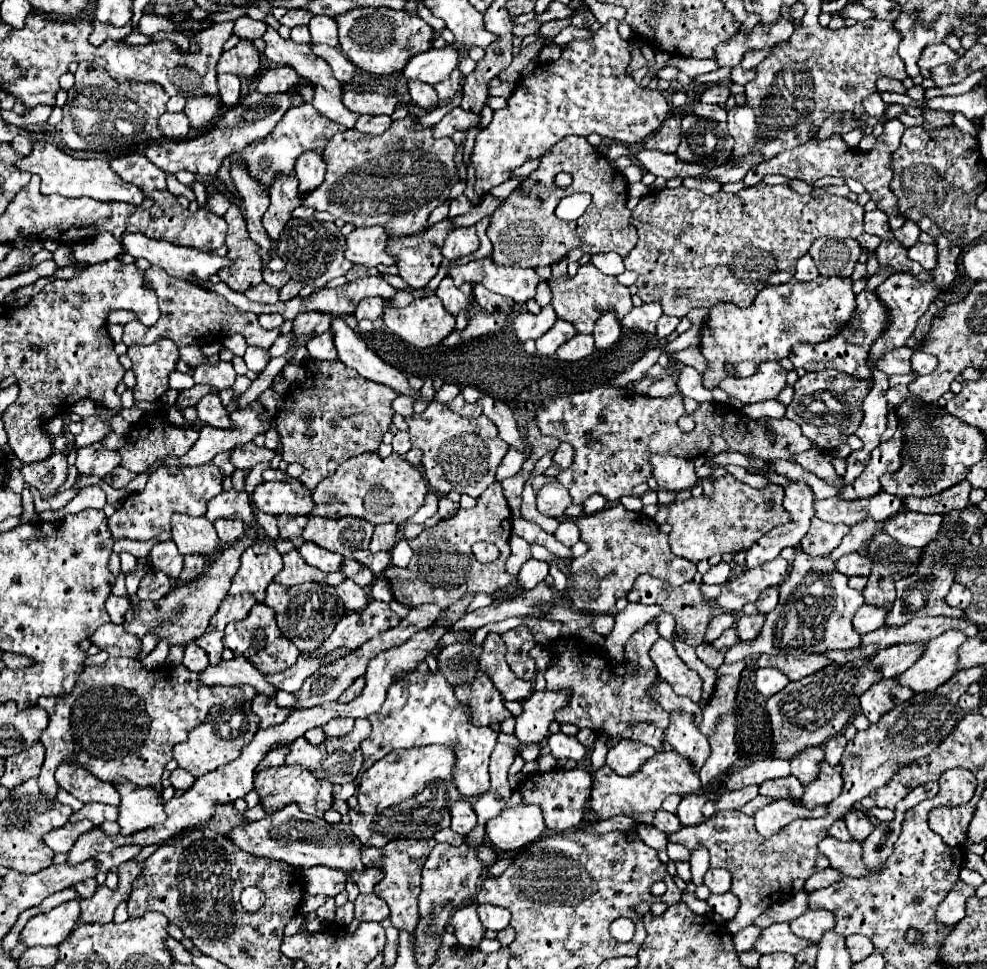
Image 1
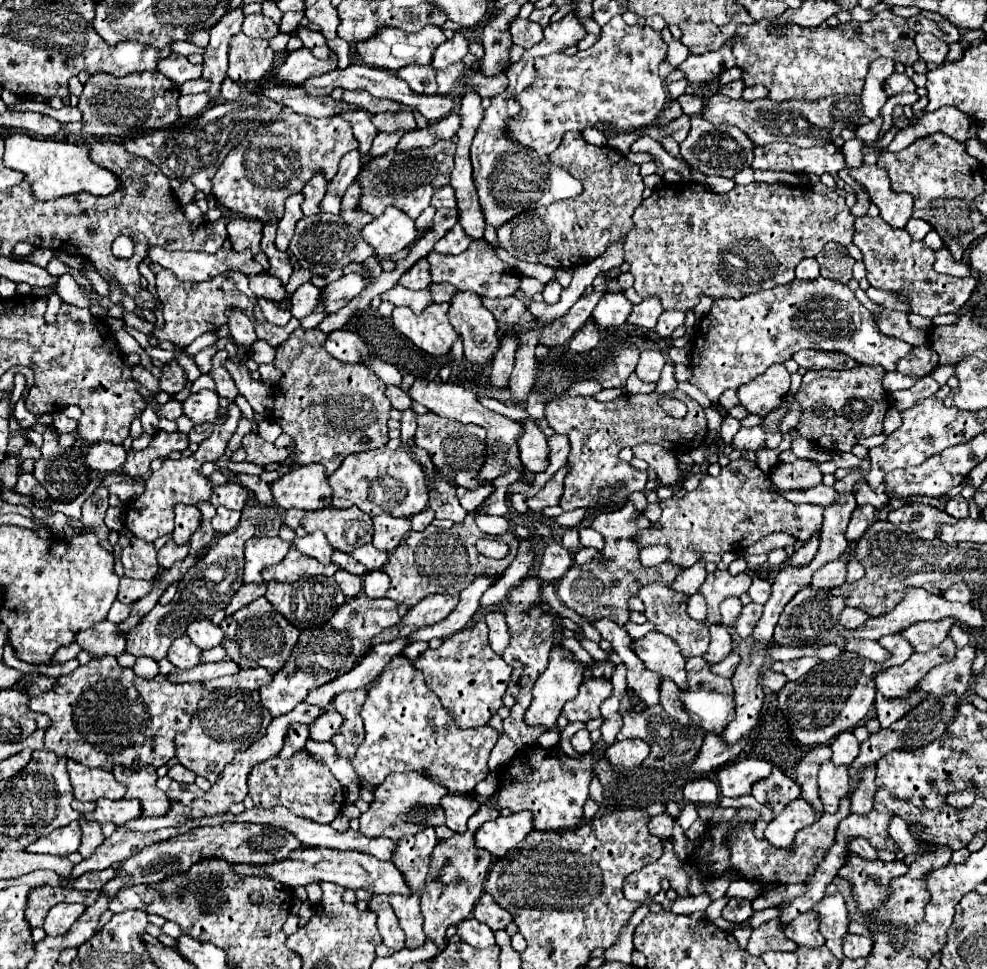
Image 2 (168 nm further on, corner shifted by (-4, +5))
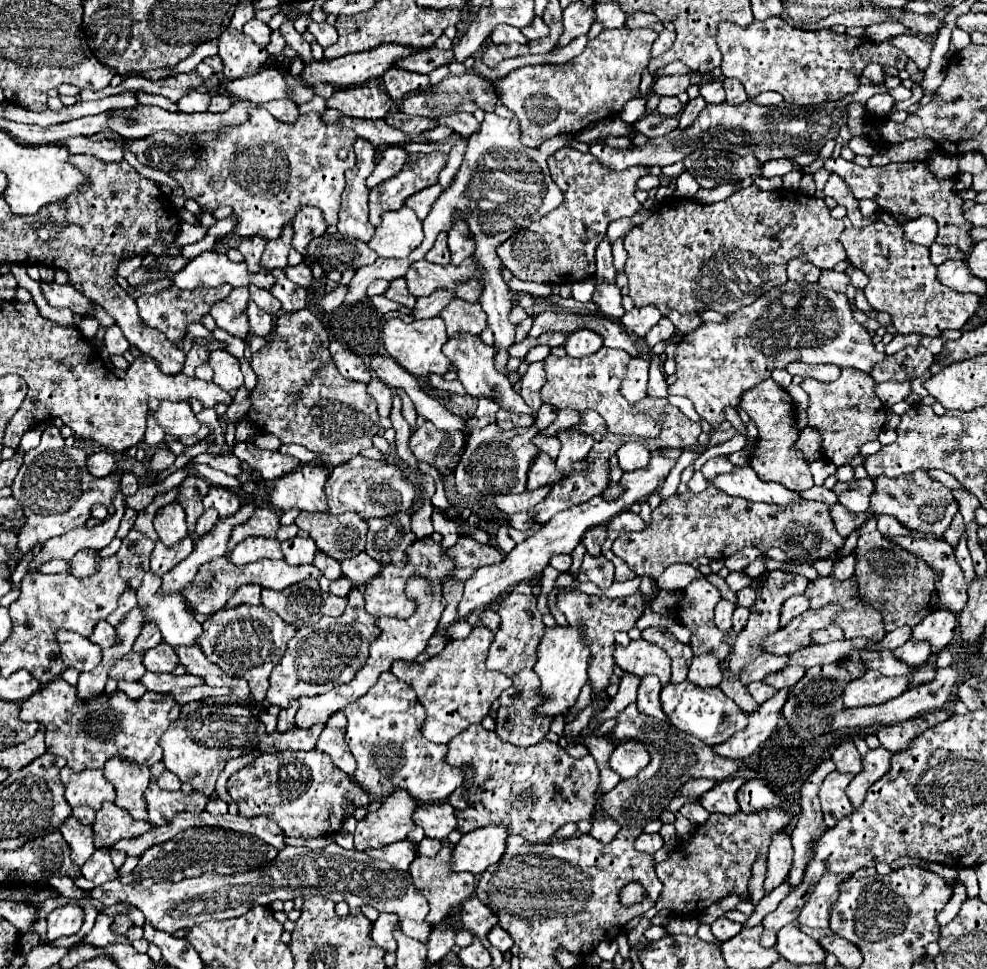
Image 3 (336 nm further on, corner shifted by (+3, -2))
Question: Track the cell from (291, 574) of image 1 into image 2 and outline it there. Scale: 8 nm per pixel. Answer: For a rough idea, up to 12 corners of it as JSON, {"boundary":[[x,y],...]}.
{"boundary":[[290,546],[286,558],[262,572],[270,580],[296,582],[306,576],[334,576],[324,566]]}

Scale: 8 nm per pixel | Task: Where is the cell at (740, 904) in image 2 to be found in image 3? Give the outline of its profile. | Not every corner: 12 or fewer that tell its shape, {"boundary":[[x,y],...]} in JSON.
{"boundary":[[727,917],[713,921],[717,943],[735,937],[743,927]]}

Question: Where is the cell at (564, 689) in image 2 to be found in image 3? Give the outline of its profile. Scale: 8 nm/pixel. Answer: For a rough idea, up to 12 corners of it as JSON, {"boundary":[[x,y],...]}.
{"boundary":[[547,627],[535,673],[541,713],[563,715],[587,683],[585,627]]}

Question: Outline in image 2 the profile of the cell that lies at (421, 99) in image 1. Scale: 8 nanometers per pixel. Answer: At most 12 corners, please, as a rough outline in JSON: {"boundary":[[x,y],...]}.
{"boundary":[[404,66],[398,76],[416,94],[438,94],[432,66]]}

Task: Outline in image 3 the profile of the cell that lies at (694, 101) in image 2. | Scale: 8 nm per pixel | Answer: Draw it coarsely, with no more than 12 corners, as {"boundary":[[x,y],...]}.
{"boundary":[[661,97],[657,111],[677,117],[683,109],[677,97]]}

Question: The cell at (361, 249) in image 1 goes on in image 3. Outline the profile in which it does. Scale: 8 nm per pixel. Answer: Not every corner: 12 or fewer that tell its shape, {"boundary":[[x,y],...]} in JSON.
{"boundary":[[413,209],[383,213],[369,247],[379,257],[407,257],[423,241]]}

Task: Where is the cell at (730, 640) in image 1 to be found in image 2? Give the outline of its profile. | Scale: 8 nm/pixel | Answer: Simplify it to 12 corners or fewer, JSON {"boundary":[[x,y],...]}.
{"boundary":[[710,624],[704,658],[714,664],[732,650],[732,636],[722,624]]}

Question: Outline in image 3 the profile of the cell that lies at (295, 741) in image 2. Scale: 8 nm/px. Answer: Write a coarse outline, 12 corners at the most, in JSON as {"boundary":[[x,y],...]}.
{"boundary":[[293,699],[289,707],[281,709],[277,731],[285,733],[295,727],[299,701]]}

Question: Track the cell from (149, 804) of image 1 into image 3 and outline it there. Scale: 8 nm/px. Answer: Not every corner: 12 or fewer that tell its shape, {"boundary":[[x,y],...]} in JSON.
{"boundary":[[111,757],[103,775],[117,791],[115,805],[147,819],[143,793],[149,767]]}

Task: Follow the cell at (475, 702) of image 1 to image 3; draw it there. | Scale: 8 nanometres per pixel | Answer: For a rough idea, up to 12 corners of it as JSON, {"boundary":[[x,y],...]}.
{"boundary":[[475,625],[425,663],[393,661],[427,711],[421,735],[449,743],[509,687],[485,667]]}

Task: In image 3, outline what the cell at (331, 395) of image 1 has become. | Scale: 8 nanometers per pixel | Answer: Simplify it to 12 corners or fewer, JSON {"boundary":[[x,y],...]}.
{"boundary":[[311,309],[253,353],[247,417],[325,467],[373,447],[375,399]]}

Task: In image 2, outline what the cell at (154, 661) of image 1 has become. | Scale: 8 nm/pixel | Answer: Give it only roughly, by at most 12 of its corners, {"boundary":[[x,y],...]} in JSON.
{"boundary":[[138,658],[134,672],[140,678],[154,678],[158,662],[152,658]]}

